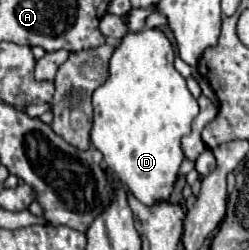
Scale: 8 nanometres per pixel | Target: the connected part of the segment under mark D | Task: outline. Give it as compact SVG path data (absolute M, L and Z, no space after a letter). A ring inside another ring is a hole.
M146 29L140 33L126 35L110 57L110 77L92 95L94 107L94 127L90 133L92 145L102 153L104 165L126 185L132 195L146 207L156 207L168 201L178 169L184 161L182 137L190 133L192 119L198 115L198 103L186 87L186 79L174 69L174 49L170 41L158 29Z

